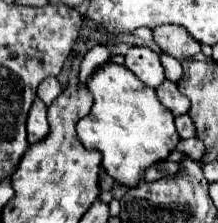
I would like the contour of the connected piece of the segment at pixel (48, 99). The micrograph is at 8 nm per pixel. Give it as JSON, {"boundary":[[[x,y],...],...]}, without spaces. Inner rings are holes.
{"boundary":[[[49,76],[49,78],[45,78],[45,80],[39,84],[37,96],[39,96],[47,106],[51,106],[61,92],[63,92],[63,90],[61,90],[61,86],[59,86],[59,80],[57,80],[55,76]]]}

